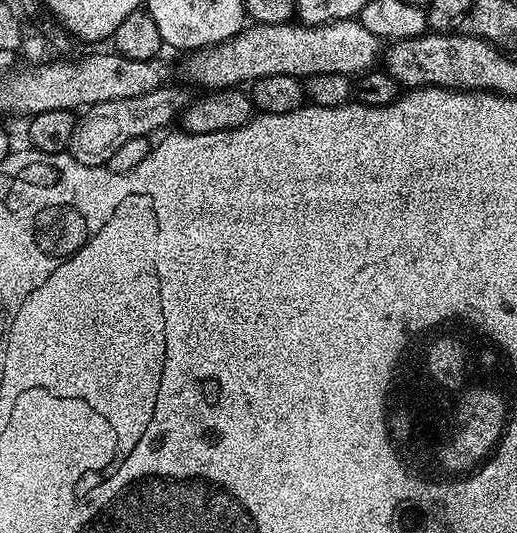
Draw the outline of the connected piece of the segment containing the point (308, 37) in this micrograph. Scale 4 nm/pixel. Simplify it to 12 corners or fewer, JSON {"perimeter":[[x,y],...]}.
{"perimeter":[[357,20],[251,23],[189,53],[202,90],[272,74],[369,72],[383,41]]}

